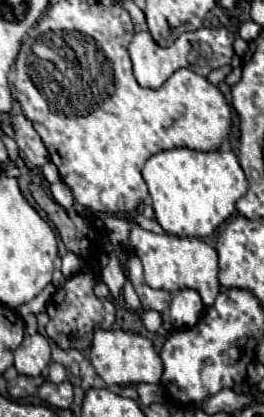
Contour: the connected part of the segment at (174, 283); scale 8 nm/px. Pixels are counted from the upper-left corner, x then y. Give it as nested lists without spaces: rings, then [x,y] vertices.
[[[133,226],[129,232],[129,244],[133,252],[141,258],[145,268],[145,282],[151,288],[169,290],[171,294],[177,290],[197,290],[205,306],[213,306],[221,284],[217,278],[217,250],[205,244],[201,238],[177,238],[169,234],[155,234]]]

